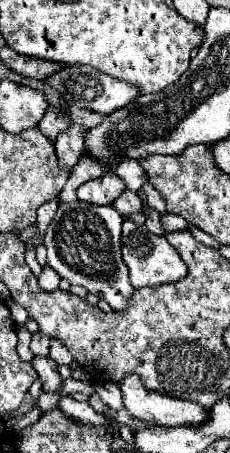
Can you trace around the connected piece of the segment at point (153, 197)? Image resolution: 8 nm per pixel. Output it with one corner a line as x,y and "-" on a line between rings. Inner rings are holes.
144,183
142,193
146,195
146,205
150,205
152,209
156,209
158,213
164,213
164,199
160,197
160,193
150,183

